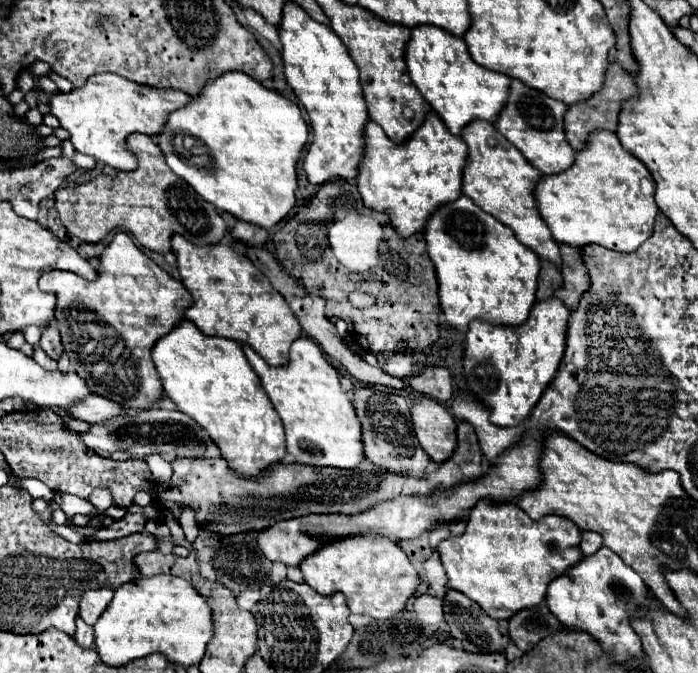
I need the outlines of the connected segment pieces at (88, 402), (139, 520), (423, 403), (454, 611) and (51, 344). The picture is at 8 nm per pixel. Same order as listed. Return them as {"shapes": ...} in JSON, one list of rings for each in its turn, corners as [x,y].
{"shapes":[[[[90,394],[86,400],[74,404],[74,408],[70,408],[68,414],[92,424],[104,424],[106,420],[112,420],[114,416],[126,416],[128,410],[122,408],[122,404],[114,400],[106,400],[104,396]]],[[[126,512],[126,516],[116,520],[114,524],[98,528],[94,532],[92,540],[116,540],[116,538],[124,538],[124,536],[134,534],[134,532],[142,532],[144,530],[144,522],[146,522],[146,516]]],[[[418,396],[410,412],[414,434],[424,452],[438,464],[448,460],[456,448],[456,422],[452,414],[428,396]]],[[[446,592],[444,616],[450,626],[450,634],[458,638],[468,652],[502,652],[510,640],[506,626],[482,612],[462,592]]],[[[52,326],[50,328],[44,328],[42,330],[42,338],[40,338],[40,348],[54,360],[58,360],[58,356],[62,354],[62,344],[60,344],[60,334],[58,330],[54,330]]]]}

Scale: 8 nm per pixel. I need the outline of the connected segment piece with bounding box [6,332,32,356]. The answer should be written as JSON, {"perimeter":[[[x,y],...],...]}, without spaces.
{"perimeter":[[[10,332],[6,344],[8,344],[10,348],[16,348],[16,350],[32,356],[32,344],[28,344],[28,342],[24,340],[24,334],[22,334],[22,332]]]}

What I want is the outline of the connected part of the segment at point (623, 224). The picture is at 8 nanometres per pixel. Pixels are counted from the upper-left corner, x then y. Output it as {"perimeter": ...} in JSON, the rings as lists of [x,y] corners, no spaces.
{"perimeter":[[[594,130],[588,134],[584,148],[576,152],[576,160],[568,170],[540,176],[534,200],[554,240],[574,248],[600,244],[616,252],[634,252],[652,236],[658,214],[654,196],[640,192],[642,178],[652,176],[638,158],[622,148],[618,136],[610,130]]]}

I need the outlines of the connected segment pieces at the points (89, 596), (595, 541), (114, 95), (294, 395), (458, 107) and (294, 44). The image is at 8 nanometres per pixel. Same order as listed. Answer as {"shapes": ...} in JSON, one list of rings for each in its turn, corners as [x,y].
{"shapes":[[[[98,588],[84,592],[80,600],[80,618],[88,626],[94,626],[96,620],[102,616],[102,612],[108,608],[112,596],[114,596],[112,588]]],[[[582,532],[582,542],[580,542],[580,550],[582,554],[594,554],[598,548],[602,546],[602,538],[596,532]]],[[[94,74],[86,80],[84,86],[74,88],[72,92],[54,92],[50,94],[48,106],[50,112],[58,118],[60,126],[70,132],[70,142],[74,148],[82,154],[94,156],[98,162],[108,164],[116,170],[134,170],[136,168],[136,158],[126,150],[126,136],[130,132],[140,132],[140,134],[158,134],[162,126],[166,124],[166,118],[172,110],[182,108],[184,104],[190,102],[190,96],[184,94],[182,90],[174,88],[152,88],[152,86],[142,86],[136,82],[130,82],[118,74]]],[[[300,336],[290,346],[290,358],[284,366],[270,366],[258,352],[242,344],[242,350],[262,380],[266,394],[272,400],[274,410],[280,414],[288,452],[298,464],[310,466],[334,466],[334,468],[356,468],[364,458],[360,440],[360,422],[354,414],[352,400],[340,390],[338,370],[326,360],[324,352],[314,340]]],[[[432,24],[414,26],[406,44],[406,64],[412,82],[418,86],[432,110],[444,120],[448,130],[456,136],[468,122],[476,118],[494,122],[506,104],[510,78],[502,72],[494,72],[476,64],[470,58],[464,40],[444,28]]],[[[286,2],[278,24],[286,82],[308,110],[312,142],[304,156],[304,172],[310,184],[324,184],[332,178],[354,178],[362,156],[362,130],[368,120],[358,68],[348,56],[342,40],[326,24],[310,18],[298,4]]]]}

